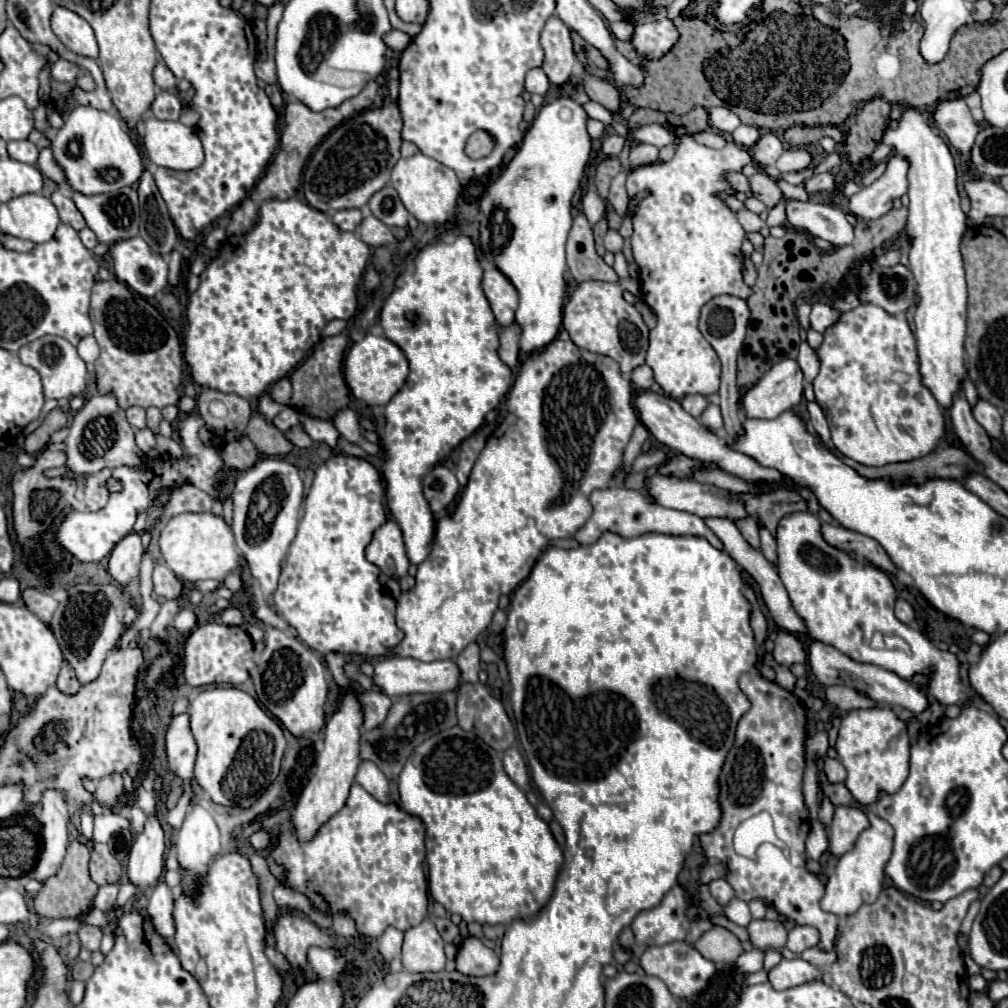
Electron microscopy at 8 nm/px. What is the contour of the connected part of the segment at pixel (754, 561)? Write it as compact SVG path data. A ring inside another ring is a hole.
M708 517L704 523L720 537L720 541L724 543L724 551L730 553L730 557L734 557L734 561L736 561L744 571L748 571L748 573L752 575L752 579L758 583L760 593L762 593L762 597L764 597L764 601L766 601L766 605L768 605L772 617L776 619L776 623L778 623L782 629L790 631L790 633L804 635L804 633L806 633L804 621L802 621L802 619L796 615L796 611L792 609L790 597L788 597L788 593L786 593L786 589L784 589L784 585L782 585L782 581L780 581L780 577L778 577L778 571L774 569L774 565L770 565L770 563L766 561L766 557L762 555L762 551L750 547L748 541L742 537L740 529L738 529L732 521L726 521L726 517Z

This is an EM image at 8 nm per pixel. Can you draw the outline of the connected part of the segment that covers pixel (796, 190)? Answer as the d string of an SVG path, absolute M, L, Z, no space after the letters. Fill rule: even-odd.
M778 181L778 185L786 185L786 187L782 187L782 191L784 191L784 197L786 199L800 199L800 201L804 201L806 199L806 191L802 189L802 187L796 187L796 185L788 185L786 181Z

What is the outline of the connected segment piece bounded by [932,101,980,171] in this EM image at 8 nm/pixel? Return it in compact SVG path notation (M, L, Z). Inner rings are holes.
M946 101L938 103L932 119L936 121L938 129L948 137L950 145L962 153L962 169L970 171L970 147L980 131L976 121L972 119L964 101Z

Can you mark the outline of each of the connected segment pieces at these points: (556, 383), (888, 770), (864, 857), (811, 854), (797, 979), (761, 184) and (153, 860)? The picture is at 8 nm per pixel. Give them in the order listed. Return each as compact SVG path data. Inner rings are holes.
M554 339L550 345L546 345L540 353L532 353L520 367L520 373L514 381L514 387L508 395L508 415L504 419L504 423L500 423L500 427L488 437L486 447L482 449L482 453L478 455L468 483L462 491L462 497L454 509L452 515L440 517L436 521L436 535L434 535L434 543L432 543L432 551L426 557L424 563L418 565L418 573L416 573L416 583L412 589L404 591L398 599L396 599L396 625L398 629L404 631L404 639L390 649L390 655L398 655L398 657L414 657L420 661L436 661L436 659L456 659L458 653L462 653L462 649L470 643L474 643L478 639L478 635L490 625L494 611L498 609L498 601L500 595L510 595L528 575L530 569L534 567L534 563L538 561L538 557L542 555L542 551L548 547L548 543L552 539L564 539L564 537L574 537L574 533L588 521L588 517L592 515L592 505L590 505L590 493L594 489L606 489L610 487L610 481L614 479L614 475L618 473L620 465L622 465L622 455L624 449L632 437L632 429L638 423L638 413L636 407L632 403L634 397L634 389L630 379L618 369L618 363L612 357L606 355L598 355L598 353L590 353L586 349L576 347L572 341L562 341L562 339Z
M890 707L852 709L840 725L836 751L846 767L846 787L862 805L870 805L878 799L880 791L894 793L908 777L910 743L906 723Z
M872 811L868 813L868 819L870 819L870 827L860 833L856 847L838 859L834 873L830 873L826 881L826 893L820 901L820 907L836 917L850 917L858 911L860 905L874 903L884 885L884 865L892 855L894 831L884 819L880 819Z
M814 821L812 823L812 833L808 837L808 843L806 843L806 857L808 859L820 859L824 847L828 847L828 837L826 837L826 831L822 827L820 821Z
M800 957L792 959L792 961L782 959L778 965L774 965L768 971L768 983L778 991L808 983L808 981L814 981L814 979L820 979L820 971Z
M756 171L754 175L748 177L750 191L756 199L760 199L768 209L772 209L778 201L782 201L782 191L780 187L762 171Z
M148 817L144 833L136 835L130 855L128 855L128 879L136 885L136 901L134 909L146 909L148 897L146 891L158 881L164 869L164 851L166 837L156 817Z

